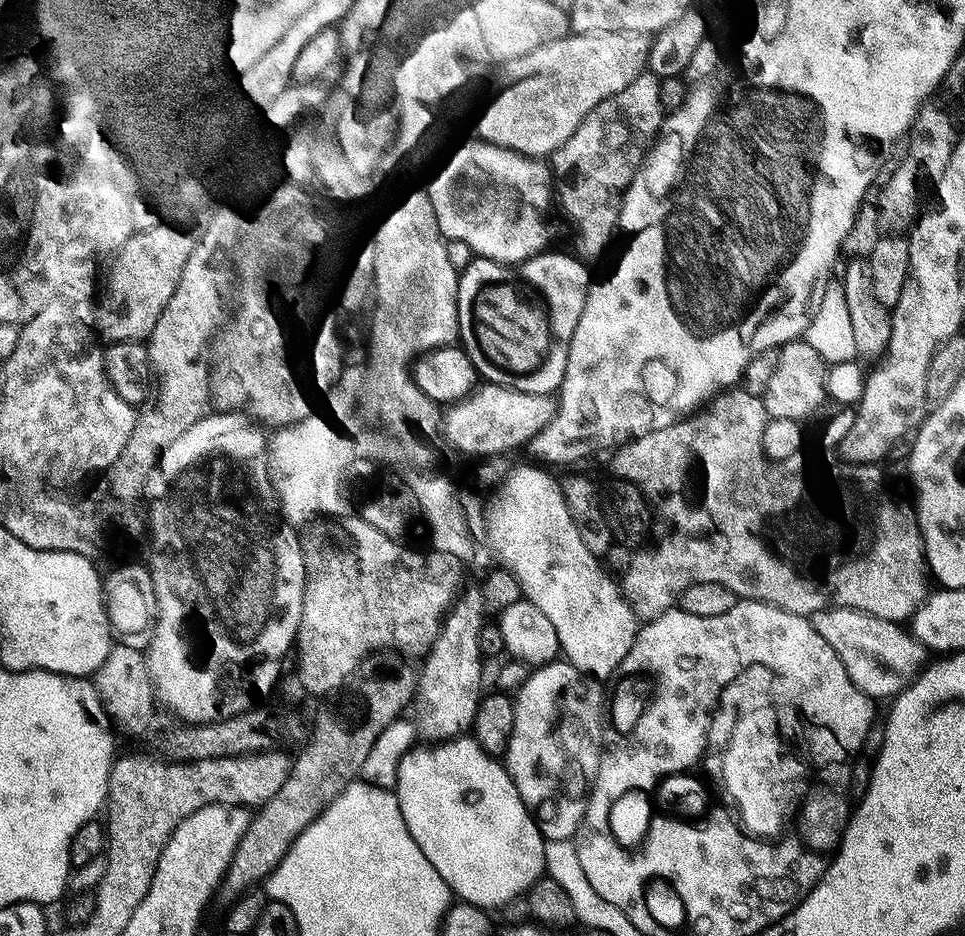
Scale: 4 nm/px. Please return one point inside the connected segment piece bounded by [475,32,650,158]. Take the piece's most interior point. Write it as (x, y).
(550, 91)

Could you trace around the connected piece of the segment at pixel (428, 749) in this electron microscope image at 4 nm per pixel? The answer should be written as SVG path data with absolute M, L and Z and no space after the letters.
M471 735L457 736L455 740L445 740L435 746L413 746L402 757L398 766L394 791L398 798L398 806L402 810L402 818L410 830L414 842L418 842L418 850L422 850L422 854L426 854L430 866L434 866L434 870L438 870L438 874L442 874L442 878L446 881L448 887L452 889L459 899L460 896L464 899L461 901L465 905L485 910L500 908L503 904L510 903L515 896L517 898L523 897L527 893L529 886L545 875L544 846L546 841L540 835L540 827L536 825L535 818L529 814L527 806L522 802L522 798L510 778L507 767L497 757L486 754L482 750L482 746L478 746L478 742L473 740Z

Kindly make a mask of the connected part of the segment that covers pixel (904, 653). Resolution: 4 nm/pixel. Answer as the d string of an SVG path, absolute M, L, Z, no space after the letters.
M823 608L810 617L814 630L830 642L834 654L842 658L846 674L869 698L895 698L919 677L926 667L926 649L907 627L895 620L883 620L853 608Z

